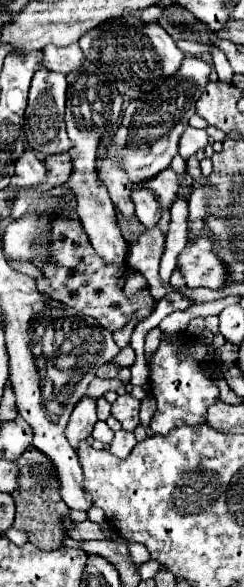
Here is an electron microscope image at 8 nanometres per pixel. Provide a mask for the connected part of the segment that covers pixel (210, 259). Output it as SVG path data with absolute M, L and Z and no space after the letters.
M205 227L205 235L181 251L179 271L185 277L187 287L219 289L225 285L227 281L225 265L219 261L219 257L215 257L211 245L213 241L209 229Z

